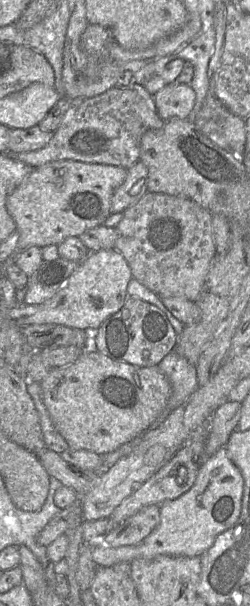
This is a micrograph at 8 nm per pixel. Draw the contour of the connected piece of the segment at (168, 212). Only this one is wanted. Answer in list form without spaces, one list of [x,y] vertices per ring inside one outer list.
[[[147,192],[123,212],[123,218],[117,225],[118,236],[114,249],[126,260],[133,278],[160,298],[182,297],[195,302],[204,284],[212,258],[216,254],[212,217],[211,212],[191,199]]]

